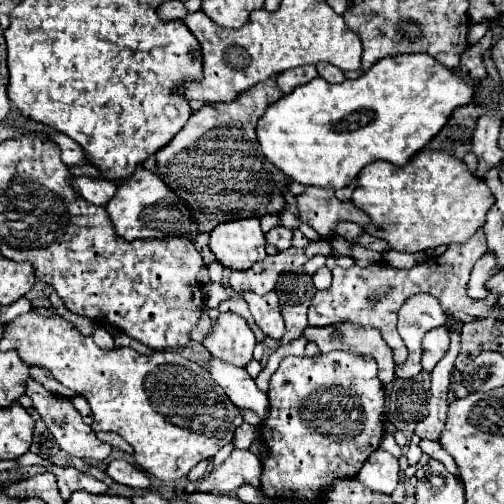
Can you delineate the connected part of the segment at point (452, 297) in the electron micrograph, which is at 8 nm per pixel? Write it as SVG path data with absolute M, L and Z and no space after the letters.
M479 229L467 243L461 245L449 245L447 251L431 261L425 261L421 265L415 265L411 269L393 269L389 265L369 265L369 267L359 267L353 265L349 269L335 267L333 269L333 285L325 291L317 291L311 305L309 305L309 325L315 327L325 327L341 321L359 321L359 325L371 325L381 329L387 345L393 349L393 359L397 363L403 363L409 355L403 339L399 337L395 329L397 321L397 311L401 305L415 293L431 293L445 311L455 313L463 311L473 317L489 317L493 311L493 305L497 303L499 295L489 293L485 299L471 299L467 295L467 283L469 283L469 273L475 265L475 261L487 251L485 243L485 233Z

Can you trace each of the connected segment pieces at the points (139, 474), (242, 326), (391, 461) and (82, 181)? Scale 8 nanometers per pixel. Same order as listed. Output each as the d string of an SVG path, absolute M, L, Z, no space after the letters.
M117 459L117 461L111 461L105 469L105 473L117 481L117 483L123 483L123 485L129 485L129 487L151 487L151 481L147 477L145 471L137 469L135 465L131 465L129 461L123 461L123 459Z
M221 313L217 317L217 325L213 323L211 335L203 341L205 349L213 357L235 367L247 367L247 363L253 359L255 343L255 333L251 331L249 323L237 313Z
M375 451L361 467L361 471L355 475L355 481L365 485L371 491L379 493L393 493L399 481L399 463L397 457L385 453L385 451Z
M75 177L75 189L79 189L79 195L85 197L89 203L107 205L117 191L117 181L109 181L103 177Z

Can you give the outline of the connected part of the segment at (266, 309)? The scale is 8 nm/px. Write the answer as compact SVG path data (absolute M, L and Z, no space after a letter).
M243 291L243 299L249 305L249 311L253 315L255 325L267 335L279 341L285 333L285 323L281 317L281 303L279 303L279 293L271 291L267 295L257 295L253 291Z

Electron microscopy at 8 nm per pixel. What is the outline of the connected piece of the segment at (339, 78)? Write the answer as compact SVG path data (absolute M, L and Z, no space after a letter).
M319 63L317 65L317 71L323 79L327 79L329 83L343 83L347 77L343 71L339 71L339 67L331 65L331 63Z

